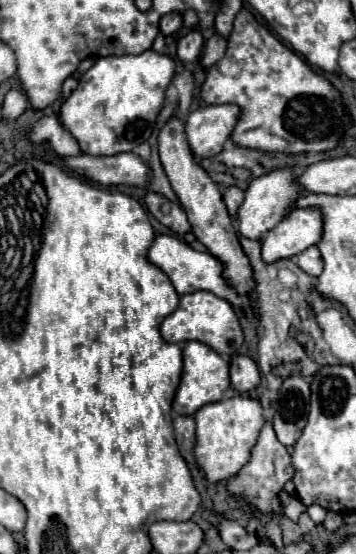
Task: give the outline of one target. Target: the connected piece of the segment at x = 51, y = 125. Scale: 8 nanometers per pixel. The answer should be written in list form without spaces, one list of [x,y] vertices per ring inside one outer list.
[[[44,116],[36,122],[32,134],[32,142],[48,142],[52,150],[60,156],[78,156],[82,154],[76,138],[62,126],[62,122],[56,116]]]

